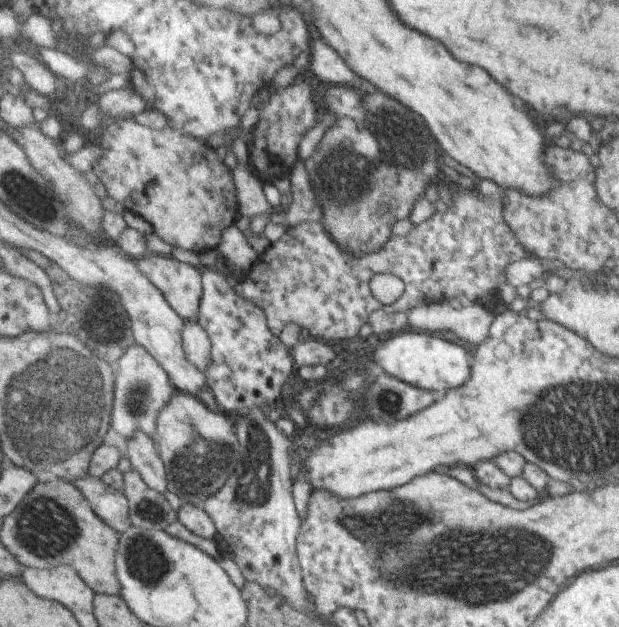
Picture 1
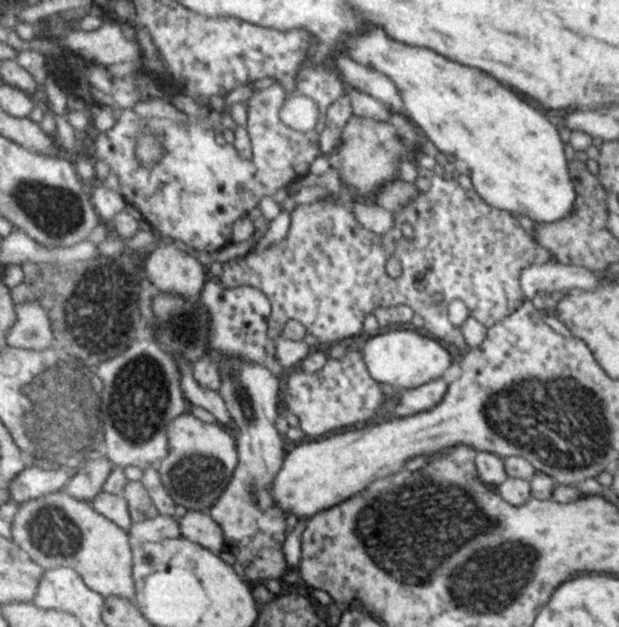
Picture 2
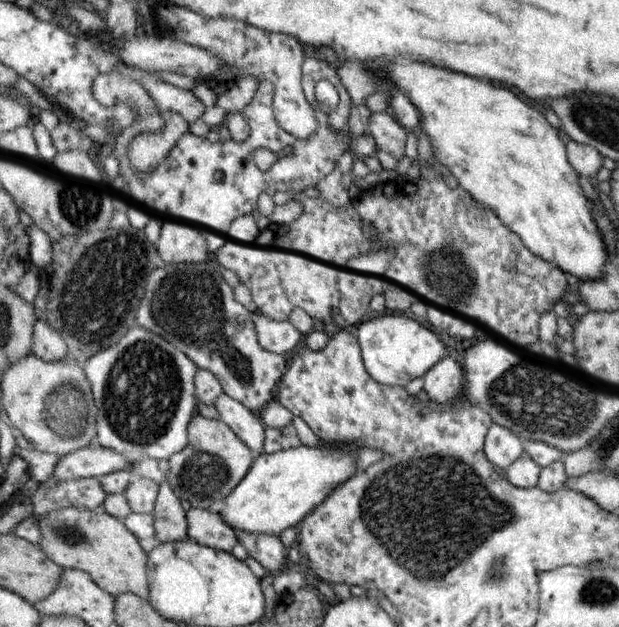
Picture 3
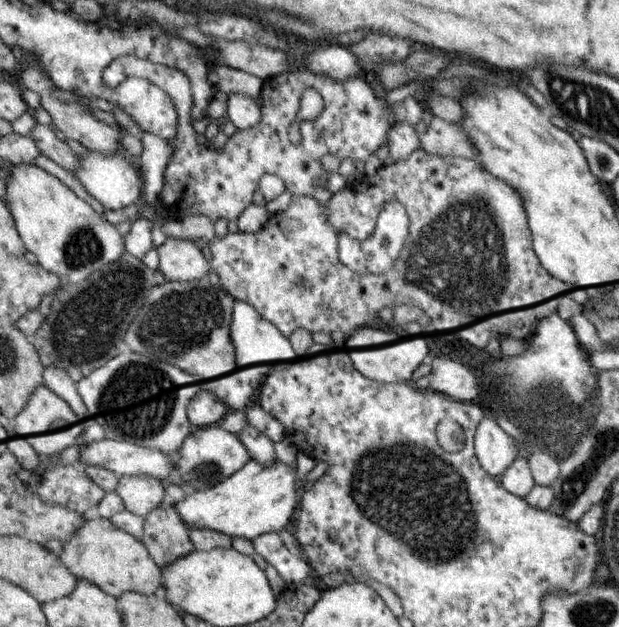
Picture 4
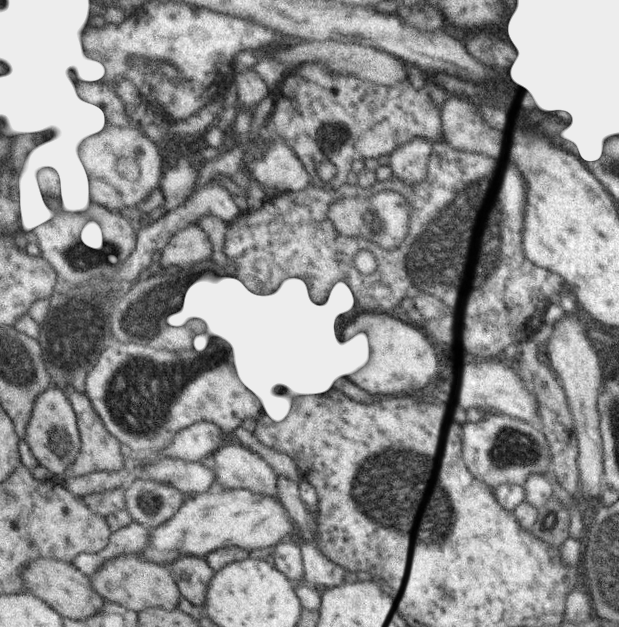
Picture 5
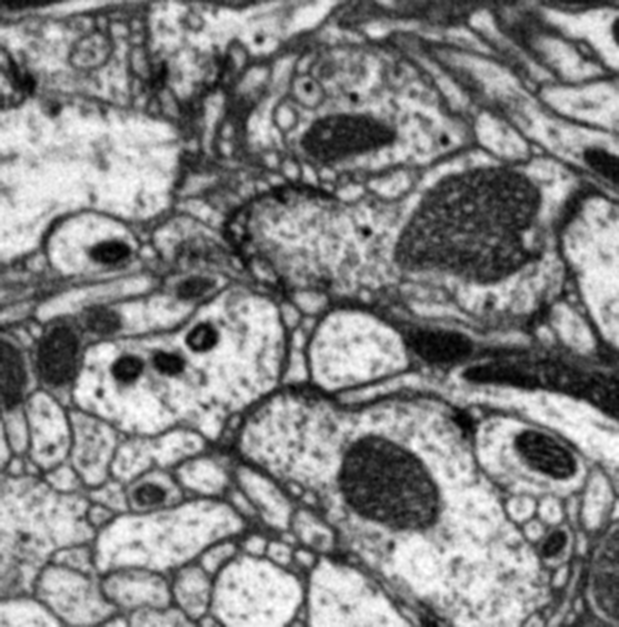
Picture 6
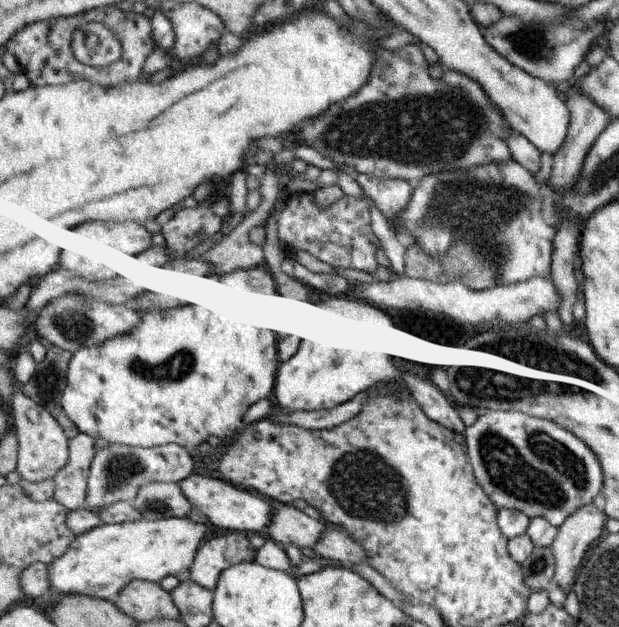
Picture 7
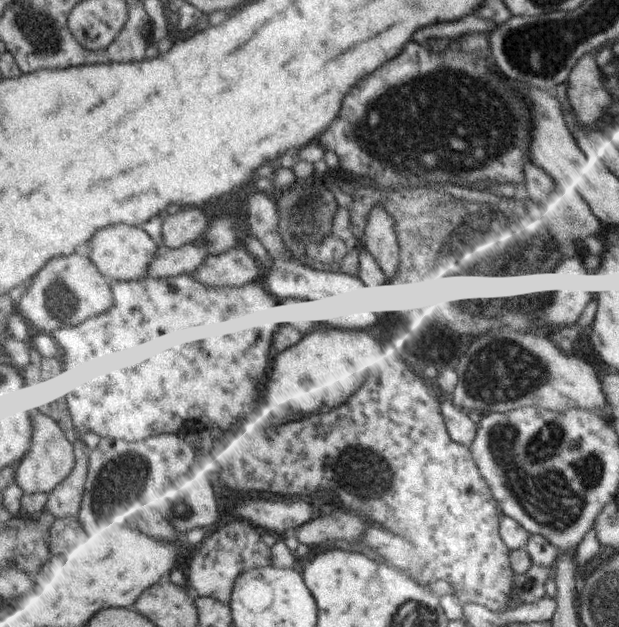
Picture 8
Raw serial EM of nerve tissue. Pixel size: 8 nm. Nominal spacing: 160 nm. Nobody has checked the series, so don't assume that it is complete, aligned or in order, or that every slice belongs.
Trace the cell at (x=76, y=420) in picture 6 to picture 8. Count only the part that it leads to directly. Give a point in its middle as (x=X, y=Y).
(x=66, y=501)

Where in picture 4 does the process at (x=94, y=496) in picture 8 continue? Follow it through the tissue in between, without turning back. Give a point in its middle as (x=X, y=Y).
(x=207, y=410)

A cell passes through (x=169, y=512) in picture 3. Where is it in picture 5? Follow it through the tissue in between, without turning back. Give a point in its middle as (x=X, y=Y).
(x=193, y=574)

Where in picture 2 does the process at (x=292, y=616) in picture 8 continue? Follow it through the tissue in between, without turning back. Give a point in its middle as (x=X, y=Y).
(x=187, y=589)

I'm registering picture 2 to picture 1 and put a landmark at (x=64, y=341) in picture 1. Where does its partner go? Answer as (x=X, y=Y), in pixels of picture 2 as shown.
(x=64, y=341)

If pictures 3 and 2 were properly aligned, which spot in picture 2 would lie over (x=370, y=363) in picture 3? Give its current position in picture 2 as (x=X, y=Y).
(x=366, y=373)

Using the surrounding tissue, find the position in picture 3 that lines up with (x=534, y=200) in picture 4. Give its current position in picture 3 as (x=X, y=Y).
(x=528, y=204)

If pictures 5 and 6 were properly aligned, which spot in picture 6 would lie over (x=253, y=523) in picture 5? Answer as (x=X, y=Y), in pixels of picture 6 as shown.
(x=244, y=520)

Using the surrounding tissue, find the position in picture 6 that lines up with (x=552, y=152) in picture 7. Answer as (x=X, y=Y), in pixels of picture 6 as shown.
(x=548, y=164)

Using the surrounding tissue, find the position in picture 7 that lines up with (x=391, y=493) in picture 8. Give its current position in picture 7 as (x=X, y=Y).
(x=384, y=501)

